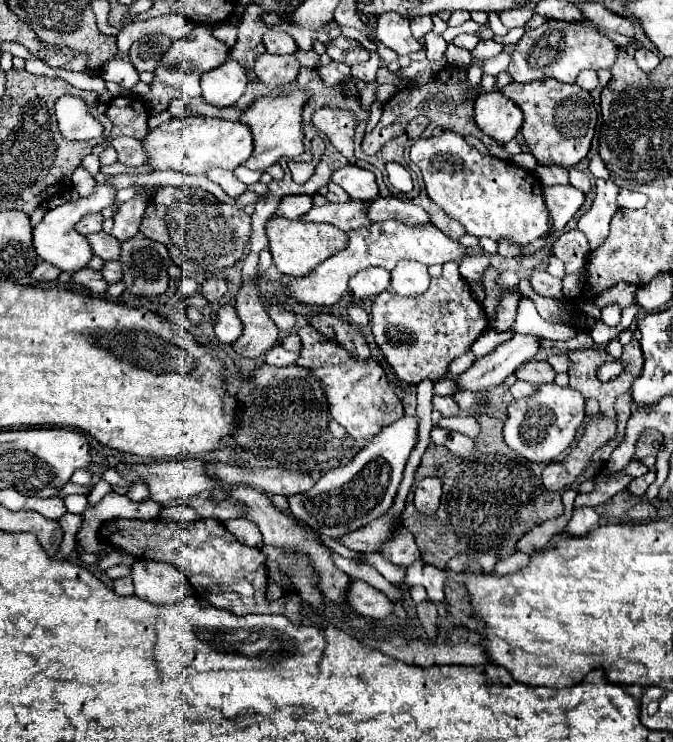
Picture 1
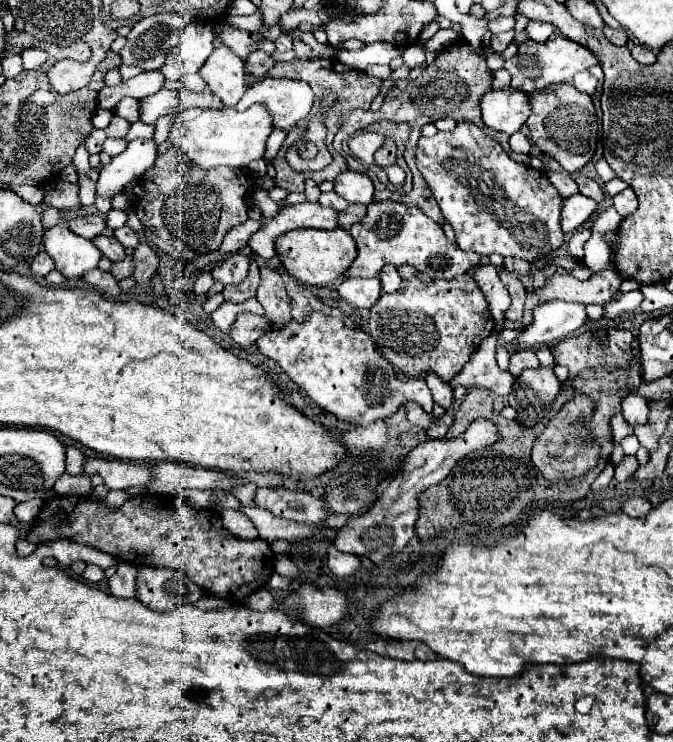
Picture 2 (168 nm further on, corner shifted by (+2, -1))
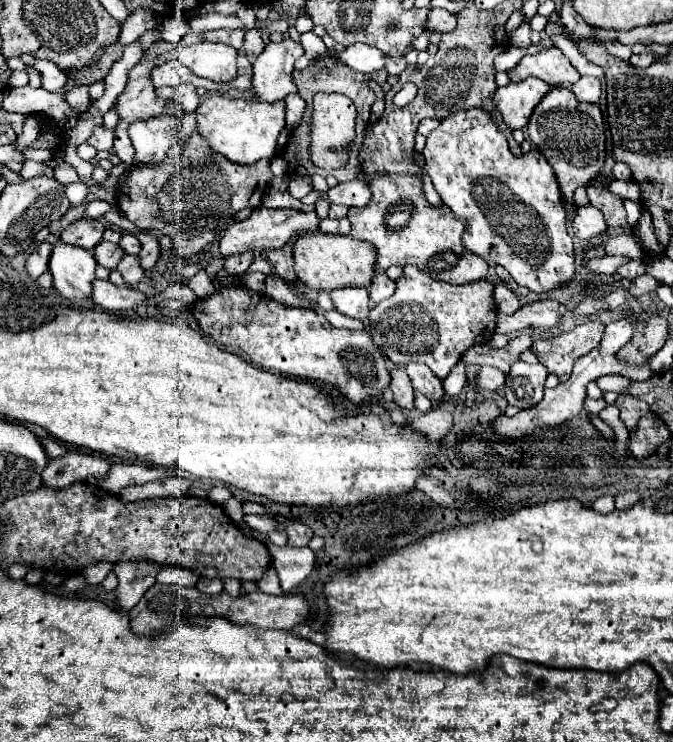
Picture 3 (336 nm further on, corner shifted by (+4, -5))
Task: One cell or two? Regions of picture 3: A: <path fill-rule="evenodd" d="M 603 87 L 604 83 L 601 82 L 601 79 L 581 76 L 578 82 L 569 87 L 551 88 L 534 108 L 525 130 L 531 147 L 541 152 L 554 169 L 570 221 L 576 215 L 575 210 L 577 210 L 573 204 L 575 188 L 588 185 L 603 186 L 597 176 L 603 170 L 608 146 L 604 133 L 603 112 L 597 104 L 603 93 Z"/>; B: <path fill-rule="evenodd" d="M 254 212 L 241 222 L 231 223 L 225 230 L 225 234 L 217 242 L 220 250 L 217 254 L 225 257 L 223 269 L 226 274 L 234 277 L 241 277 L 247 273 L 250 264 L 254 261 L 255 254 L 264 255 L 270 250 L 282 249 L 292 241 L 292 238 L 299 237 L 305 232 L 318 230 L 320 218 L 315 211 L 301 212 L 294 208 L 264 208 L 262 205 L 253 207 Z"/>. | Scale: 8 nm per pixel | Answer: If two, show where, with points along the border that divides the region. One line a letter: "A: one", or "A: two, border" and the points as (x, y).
A: two, border (570, 86), (571, 91), (580, 101), (596, 103)
B: two, border (254, 254), (249, 250), (225, 257)

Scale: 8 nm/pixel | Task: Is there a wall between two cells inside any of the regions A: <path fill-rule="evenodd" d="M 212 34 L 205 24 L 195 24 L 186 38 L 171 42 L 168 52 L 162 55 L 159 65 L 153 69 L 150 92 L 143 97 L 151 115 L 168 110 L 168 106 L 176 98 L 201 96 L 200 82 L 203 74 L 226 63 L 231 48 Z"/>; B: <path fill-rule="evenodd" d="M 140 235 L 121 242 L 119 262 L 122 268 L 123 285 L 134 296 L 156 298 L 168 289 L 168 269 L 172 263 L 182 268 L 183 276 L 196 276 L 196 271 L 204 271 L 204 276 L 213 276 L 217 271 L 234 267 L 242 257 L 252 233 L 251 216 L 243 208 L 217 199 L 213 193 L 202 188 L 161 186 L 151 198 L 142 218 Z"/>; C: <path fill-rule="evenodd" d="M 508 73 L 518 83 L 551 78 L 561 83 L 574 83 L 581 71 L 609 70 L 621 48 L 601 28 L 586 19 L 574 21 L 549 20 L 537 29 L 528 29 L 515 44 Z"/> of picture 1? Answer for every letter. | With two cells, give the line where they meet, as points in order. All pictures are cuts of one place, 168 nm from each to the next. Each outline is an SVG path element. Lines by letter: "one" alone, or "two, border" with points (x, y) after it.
A: one
B: two, border (140, 235), (142, 234), (161, 242), (167, 249), (173, 262)
C: one

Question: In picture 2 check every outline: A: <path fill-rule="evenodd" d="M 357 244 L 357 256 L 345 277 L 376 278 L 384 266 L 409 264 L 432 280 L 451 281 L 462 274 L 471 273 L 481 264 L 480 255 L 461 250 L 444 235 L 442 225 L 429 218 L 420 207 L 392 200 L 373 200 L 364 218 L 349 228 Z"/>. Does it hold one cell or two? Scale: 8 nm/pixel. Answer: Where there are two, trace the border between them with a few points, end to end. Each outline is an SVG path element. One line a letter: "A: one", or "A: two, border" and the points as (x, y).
A: one

